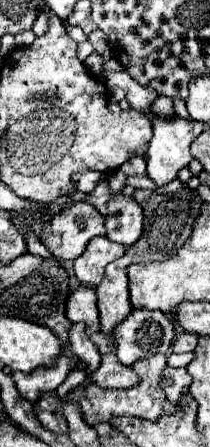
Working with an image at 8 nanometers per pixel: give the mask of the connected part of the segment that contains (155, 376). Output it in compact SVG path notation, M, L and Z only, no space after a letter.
M155 354L151 358L143 358L143 374L141 374L141 382L139 386L127 388L127 390L105 390L99 388L95 384L85 384L85 386L77 386L75 390L71 390L71 400L81 404L81 410L85 414L85 422L87 424L99 424L99 422L109 422L111 416L137 416L137 418L147 418L147 420L155 420L159 416L163 416L163 388L161 388L161 372L167 366L167 356L163 354Z

